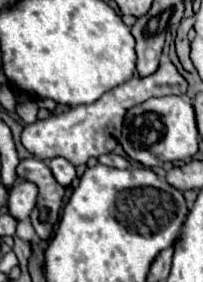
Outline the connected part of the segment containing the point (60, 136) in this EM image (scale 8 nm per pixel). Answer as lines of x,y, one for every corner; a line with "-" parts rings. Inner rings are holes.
165,61
157,67
155,73
147,77
133,77
129,83
123,83
111,91
107,91
99,101
91,105
79,105
67,109
67,113
51,115
45,121
37,121
33,125
27,125
23,129
21,141
37,157
51,159
51,157
65,157
73,165
87,163
89,157
99,157
105,153
111,153
117,147
117,139
121,135
121,121
129,107
139,105
147,101
147,97
165,97
165,95
185,95
187,93
187,81
185,77
175,69
171,61

